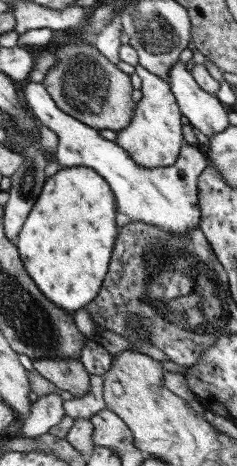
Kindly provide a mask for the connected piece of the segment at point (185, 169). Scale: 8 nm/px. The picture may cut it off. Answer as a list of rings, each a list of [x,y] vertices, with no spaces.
[[[25,81],[23,87],[23,101],[27,107],[33,111],[33,115],[39,119],[43,127],[49,127],[55,131],[59,143],[55,153],[51,155],[51,161],[57,161],[61,169],[67,167],[89,167],[95,169],[105,183],[109,185],[113,199],[117,203],[117,211],[125,213],[133,223],[141,223],[147,227],[153,227],[157,233],[169,233],[171,237],[185,239],[189,237],[195,229],[199,229],[201,223],[201,209],[199,209],[199,199],[197,199],[197,177],[205,167],[209,167],[209,159],[203,155],[201,147],[195,145],[183,145],[181,155],[171,167],[161,167],[161,169],[143,169],[135,165],[133,159],[129,159],[127,151],[119,149],[119,145],[103,139],[97,129],[79,123],[71,115],[63,113],[43,83],[29,83]]]

